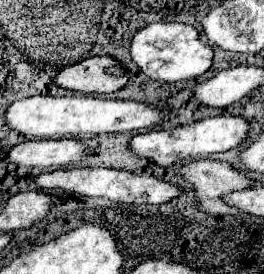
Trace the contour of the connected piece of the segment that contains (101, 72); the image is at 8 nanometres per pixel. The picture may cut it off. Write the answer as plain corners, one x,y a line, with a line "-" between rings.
111,55
89,57
57,73
55,83
63,89
87,95
105,95
123,89
129,81
127,69

